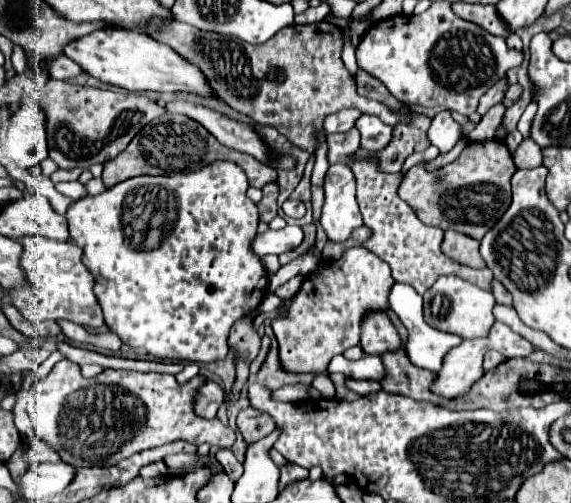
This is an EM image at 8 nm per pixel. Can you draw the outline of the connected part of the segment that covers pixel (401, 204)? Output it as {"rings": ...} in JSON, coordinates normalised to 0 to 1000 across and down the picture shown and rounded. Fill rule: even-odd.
{"rings":[[[615,256],[611,264],[573,268],[573,288],[576,288],[576,300],[573,300],[576,324],[580,328],[601,324],[622,348],[625,404],[629,404],[639,447],[653,459],[653,471],[643,483],[636,483],[636,491],[643,491],[650,503],[657,503],[660,511],[667,511],[671,519],[681,523],[685,547],[692,559],[720,567],[734,586],[741,586],[772,547],[800,547],[821,563],[832,563],[835,571],[849,571],[849,575],[856,571],[856,559],[863,555],[863,543],[856,535],[825,535],[825,531],[814,531],[814,527],[779,511],[779,503],[772,499],[779,459],[769,451],[751,451],[751,447],[737,443],[727,431],[723,416],[709,400],[699,396],[695,376],[706,356],[702,344],[688,344],[688,348],[671,344],[664,336],[660,312],[622,316],[622,304],[632,292],[625,256]]]}

